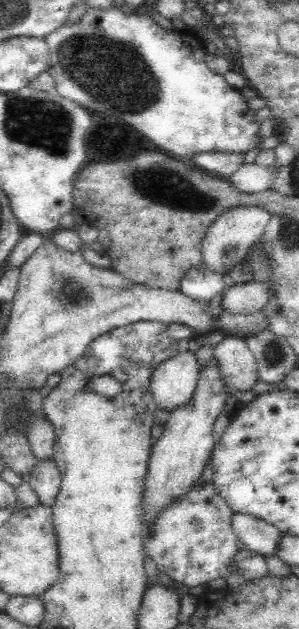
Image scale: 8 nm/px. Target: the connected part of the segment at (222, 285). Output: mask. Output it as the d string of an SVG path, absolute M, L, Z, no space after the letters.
M204 264L190 269L180 281L179 291L193 300L208 300L218 292L226 290L230 283L226 283L226 275L208 270Z

